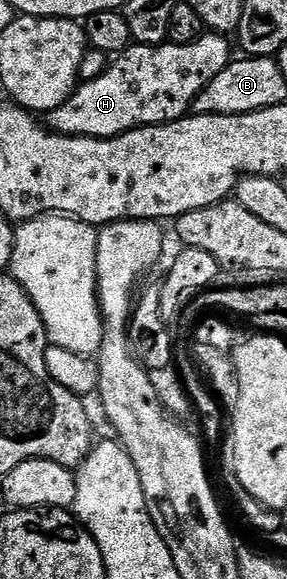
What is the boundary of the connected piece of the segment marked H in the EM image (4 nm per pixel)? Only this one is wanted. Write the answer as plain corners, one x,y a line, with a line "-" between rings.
207,31
202,34
200,39
196,39
196,43
188,43
187,45
175,45
173,43
156,46
131,44
130,48
117,54
111,60
110,66
104,71
104,75
100,75
100,79
81,82
64,104
45,114
45,124
51,133
62,133
65,137
118,137
122,133
127,133
129,129
143,129
145,125
171,125
173,121
178,121
191,112
194,100
200,95
200,91
204,91
204,87
208,87
208,83
212,83
212,79
216,79
216,75
220,75
220,71
224,71
224,67
230,65
232,54
230,54
230,45
226,41
229,40
223,34

